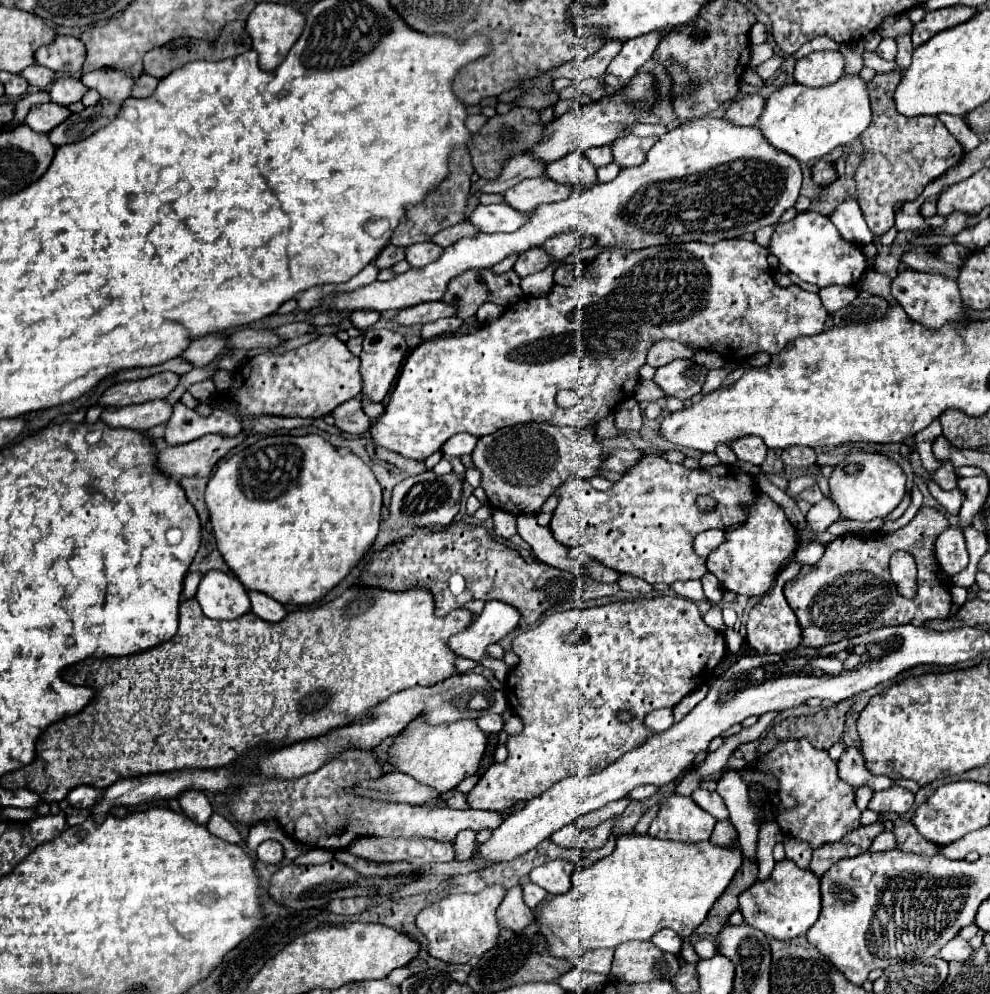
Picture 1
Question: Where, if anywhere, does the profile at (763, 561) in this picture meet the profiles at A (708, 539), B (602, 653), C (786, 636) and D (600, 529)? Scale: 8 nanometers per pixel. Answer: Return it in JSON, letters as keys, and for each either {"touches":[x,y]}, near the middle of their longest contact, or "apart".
{"A":{"touches":[718,546]},"B":"apart","C":{"touches":[772,584]},"D":{"touches":[745,512]}}

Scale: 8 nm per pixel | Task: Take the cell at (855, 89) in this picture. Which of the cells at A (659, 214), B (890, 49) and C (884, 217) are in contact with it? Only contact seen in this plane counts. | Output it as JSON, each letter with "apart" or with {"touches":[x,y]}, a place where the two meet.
{"A":{"touches":[775,147]},"B":"apart","C":{"touches":[870,110]}}

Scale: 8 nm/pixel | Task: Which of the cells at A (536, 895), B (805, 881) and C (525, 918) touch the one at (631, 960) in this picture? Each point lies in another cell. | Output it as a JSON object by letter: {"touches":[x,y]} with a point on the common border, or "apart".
{"A":"apart","B":"apart","C":"apart"}

